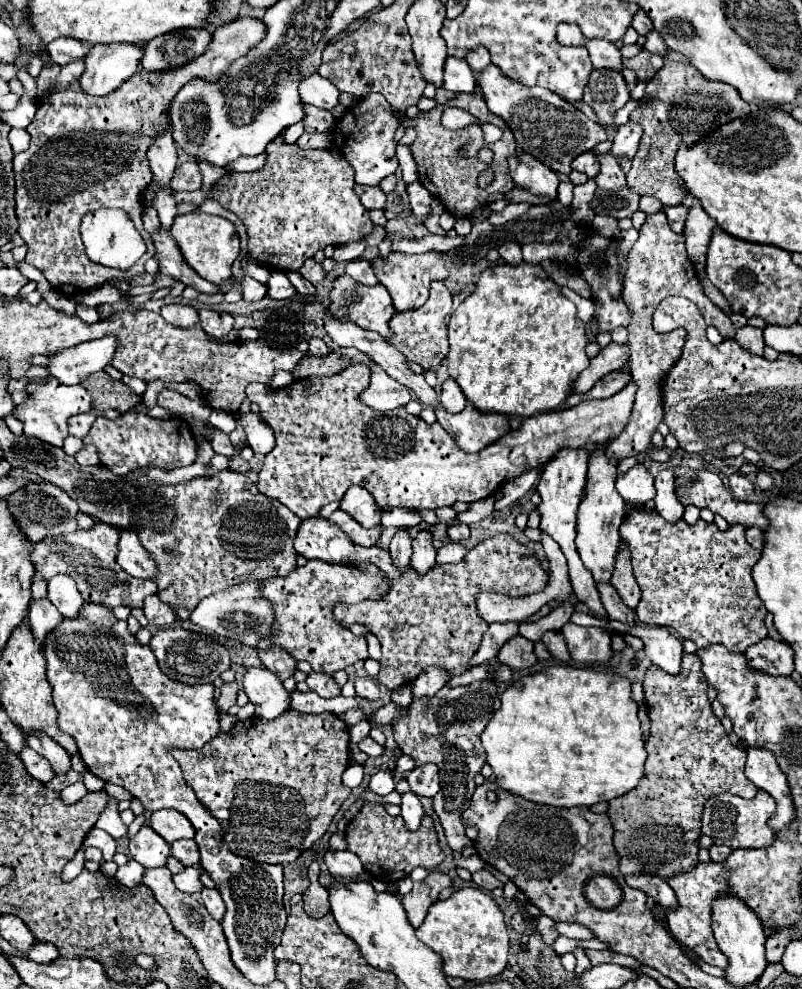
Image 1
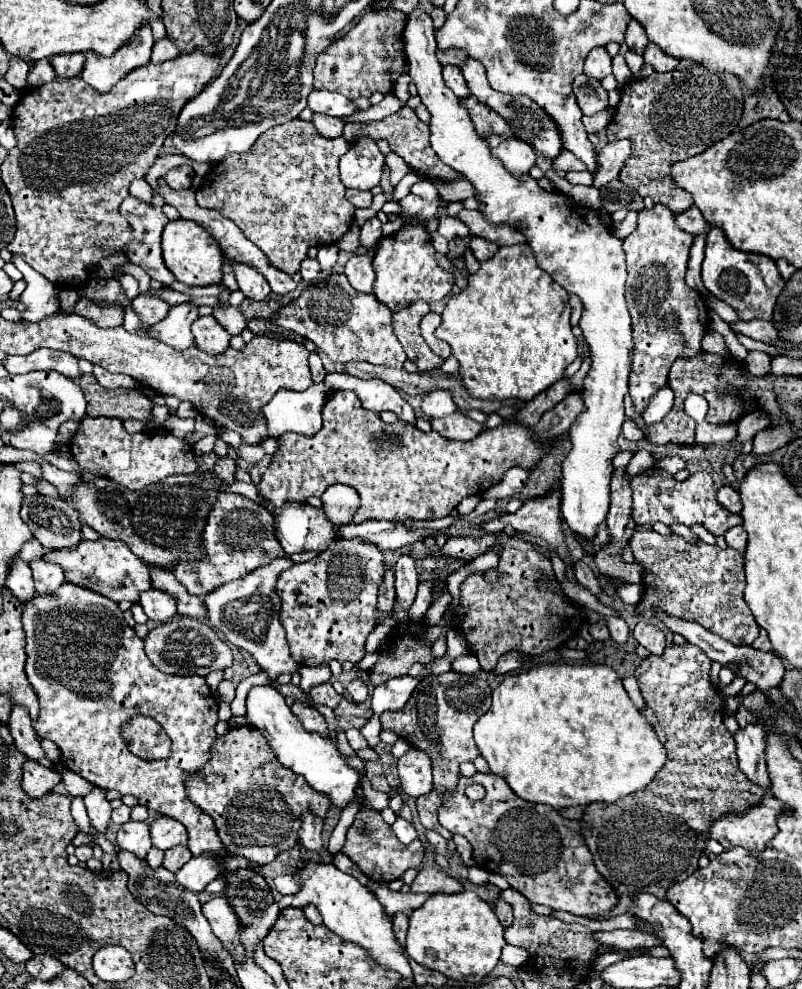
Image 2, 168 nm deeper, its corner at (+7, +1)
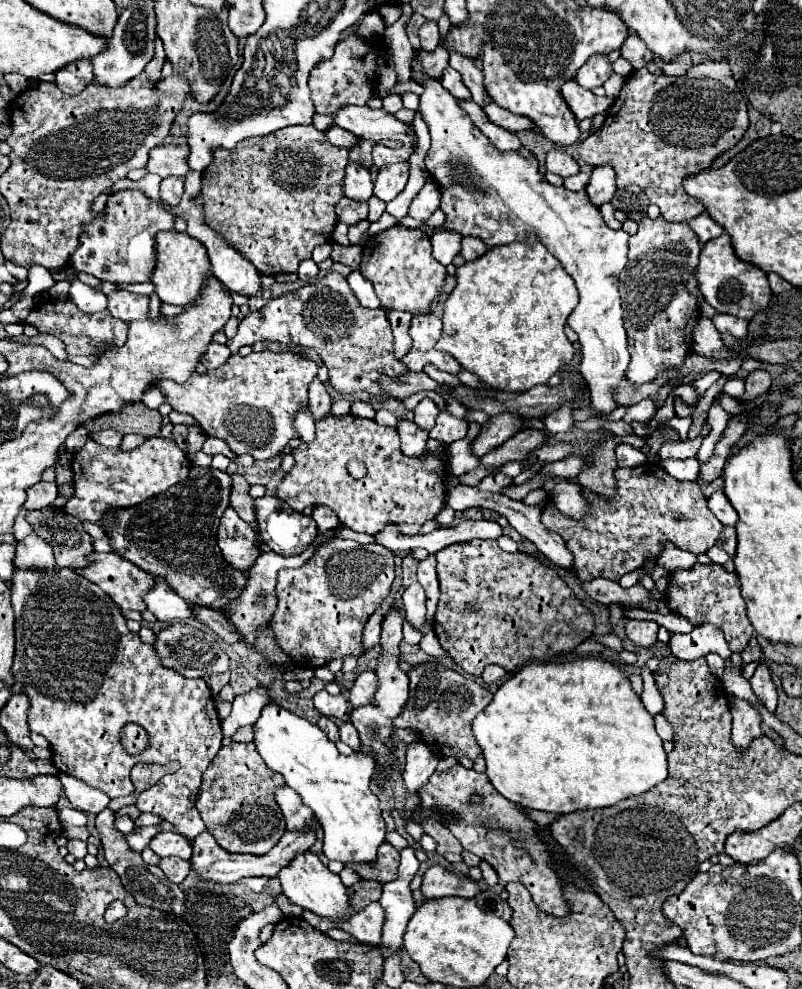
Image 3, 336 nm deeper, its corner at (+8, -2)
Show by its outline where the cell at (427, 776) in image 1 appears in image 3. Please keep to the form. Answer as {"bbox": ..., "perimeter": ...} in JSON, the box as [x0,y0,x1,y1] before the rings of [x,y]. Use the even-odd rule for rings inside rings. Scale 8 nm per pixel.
{"bbox":[403,740,439,794],"perimeter":[[[421,740],[411,742],[407,746],[405,770],[403,770],[405,788],[411,794],[417,794],[421,788],[427,786],[431,774],[437,770],[437,764],[439,764],[439,758]]]}

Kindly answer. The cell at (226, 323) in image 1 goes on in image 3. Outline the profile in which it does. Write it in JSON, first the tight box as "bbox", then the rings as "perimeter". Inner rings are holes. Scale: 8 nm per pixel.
{"bbox":[201,342,231,370],"perimeter":[[[209,342],[207,352],[201,356],[201,364],[203,364],[207,370],[215,370],[217,366],[225,364],[229,356],[231,356],[231,352],[229,352],[227,346],[217,344],[217,342]]]}

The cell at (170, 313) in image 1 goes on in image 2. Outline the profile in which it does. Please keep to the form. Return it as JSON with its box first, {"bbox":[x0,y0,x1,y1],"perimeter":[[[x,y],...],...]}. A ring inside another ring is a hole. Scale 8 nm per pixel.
{"bbox":[132,295,168,325],"perimeter":[[[138,295],[138,297],[134,297],[132,299],[132,311],[140,317],[140,321],[142,323],[146,323],[146,325],[154,325],[154,323],[158,323],[160,319],[164,319],[164,315],[168,313],[168,303],[166,301],[162,301],[160,297],[156,297],[156,295]]]}

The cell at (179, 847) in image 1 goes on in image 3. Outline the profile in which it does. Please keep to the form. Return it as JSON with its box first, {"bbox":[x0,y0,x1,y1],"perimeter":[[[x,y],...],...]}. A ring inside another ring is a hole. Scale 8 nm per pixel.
{"bbox":[159,856,191,884],"perimeter":[[[175,856],[161,858],[159,868],[161,868],[161,870],[165,872],[165,876],[167,876],[171,882],[175,882],[175,884],[179,884],[179,882],[189,874],[189,870],[191,870],[191,866],[189,866],[187,860],[175,858]]]}

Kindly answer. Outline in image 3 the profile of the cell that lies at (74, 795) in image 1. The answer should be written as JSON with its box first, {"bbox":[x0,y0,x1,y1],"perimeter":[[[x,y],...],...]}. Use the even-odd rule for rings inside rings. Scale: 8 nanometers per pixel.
{"bbox":[59,774,109,814],"perimeter":[[[59,774],[59,780],[63,784],[63,792],[69,798],[69,802],[83,812],[93,812],[99,814],[103,808],[107,808],[109,804],[109,796],[99,792],[97,788],[87,786],[85,782],[81,782],[79,778],[73,778],[69,774]]]}

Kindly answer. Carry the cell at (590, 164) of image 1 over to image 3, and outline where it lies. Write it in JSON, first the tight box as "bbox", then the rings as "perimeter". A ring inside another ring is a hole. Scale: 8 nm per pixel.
{"bbox":[547,150,579,178],"perimeter":[[[551,150],[547,154],[547,172],[567,178],[567,176],[573,176],[579,172],[579,164],[565,150]]]}

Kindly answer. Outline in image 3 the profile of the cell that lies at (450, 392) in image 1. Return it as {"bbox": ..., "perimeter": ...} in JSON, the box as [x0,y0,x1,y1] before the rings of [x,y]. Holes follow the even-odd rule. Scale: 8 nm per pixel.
{"bbox":[413,398,439,430],"perimeter":[[[423,398],[413,412],[415,412],[413,422],[415,422],[419,428],[423,428],[423,430],[431,430],[431,428],[433,428],[433,422],[437,420],[439,408],[437,408],[437,404],[435,404],[433,400]]]}

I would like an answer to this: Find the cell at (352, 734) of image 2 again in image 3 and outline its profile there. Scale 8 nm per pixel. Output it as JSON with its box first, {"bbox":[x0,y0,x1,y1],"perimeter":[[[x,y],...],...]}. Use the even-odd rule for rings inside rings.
{"bbox":[339,722,361,750],"perimeter":[[[351,722],[343,724],[343,726],[339,728],[339,732],[341,732],[341,742],[345,742],[347,746],[351,746],[353,750],[361,748],[361,746],[359,746],[359,744],[361,744],[361,740],[359,740],[359,734],[357,734],[357,730],[351,726]]]}

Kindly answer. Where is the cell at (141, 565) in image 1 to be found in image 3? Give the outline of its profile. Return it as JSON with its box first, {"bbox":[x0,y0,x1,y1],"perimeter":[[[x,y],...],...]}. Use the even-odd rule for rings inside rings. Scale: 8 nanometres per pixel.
{"bbox":[191,604,241,644],"perimeter":[[[191,604],[191,610],[193,610],[193,618],[195,620],[199,620],[207,628],[211,628],[227,644],[233,644],[233,642],[239,642],[241,640],[241,636],[229,626],[229,622],[225,622],[225,616],[219,610],[211,610],[211,608],[197,606],[197,604]]]}

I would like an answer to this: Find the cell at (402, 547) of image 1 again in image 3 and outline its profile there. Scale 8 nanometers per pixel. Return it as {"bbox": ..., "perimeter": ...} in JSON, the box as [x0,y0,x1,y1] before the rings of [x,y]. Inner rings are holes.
{"bbox":[365,608,383,650],"perimeter":[[[377,608],[373,612],[373,616],[369,618],[367,626],[365,626],[365,650],[379,644],[379,640],[381,640],[381,622],[383,622],[383,610]]]}

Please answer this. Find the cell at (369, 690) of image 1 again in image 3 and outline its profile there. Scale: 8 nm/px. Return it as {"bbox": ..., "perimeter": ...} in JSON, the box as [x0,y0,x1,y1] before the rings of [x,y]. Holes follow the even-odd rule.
{"bbox":[349,672,379,708],"perimeter":[[[375,672],[359,674],[359,678],[355,680],[353,688],[349,690],[349,702],[353,704],[353,708],[367,706],[373,700],[373,696],[375,696],[377,686],[379,686],[379,682],[377,682]]]}

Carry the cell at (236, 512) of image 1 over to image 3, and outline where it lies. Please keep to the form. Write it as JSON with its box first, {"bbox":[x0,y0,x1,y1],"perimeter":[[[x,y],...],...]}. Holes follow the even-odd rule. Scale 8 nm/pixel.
{"bbox":[217,506,263,572],"perimeter":[[[231,506],[225,510],[221,518],[217,542],[223,560],[241,572],[247,572],[263,552],[257,542],[257,530],[249,526],[249,522],[241,520]]]}

